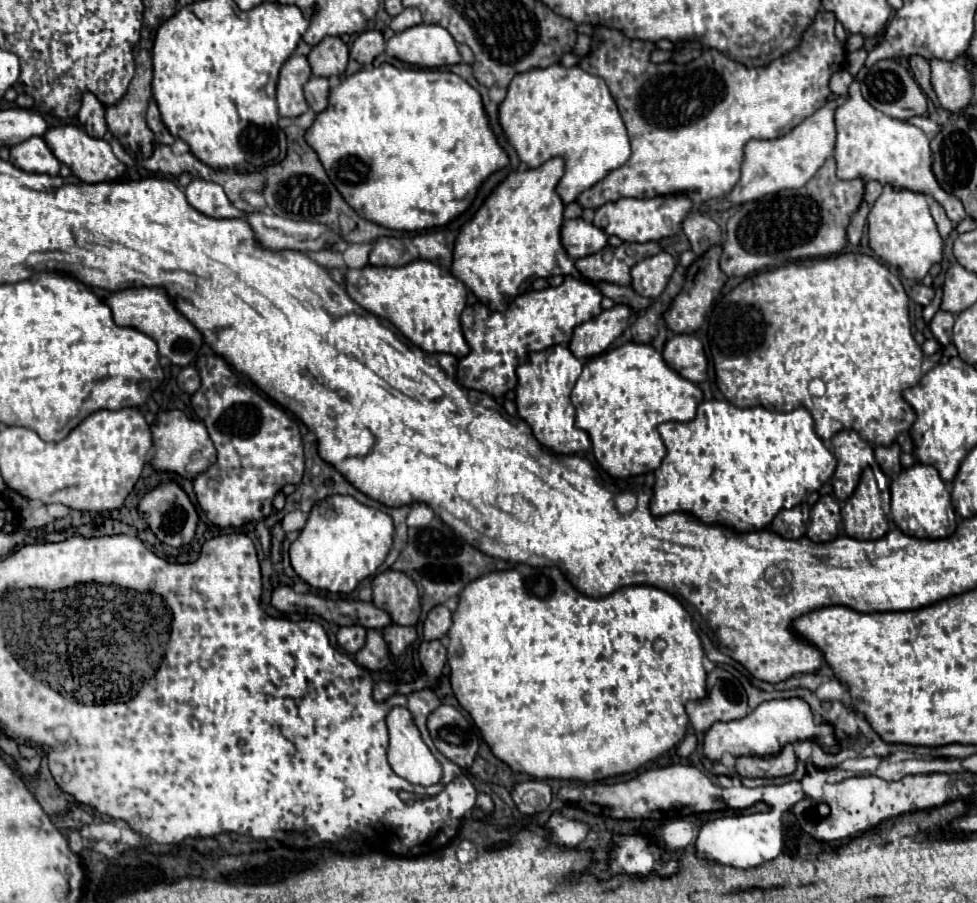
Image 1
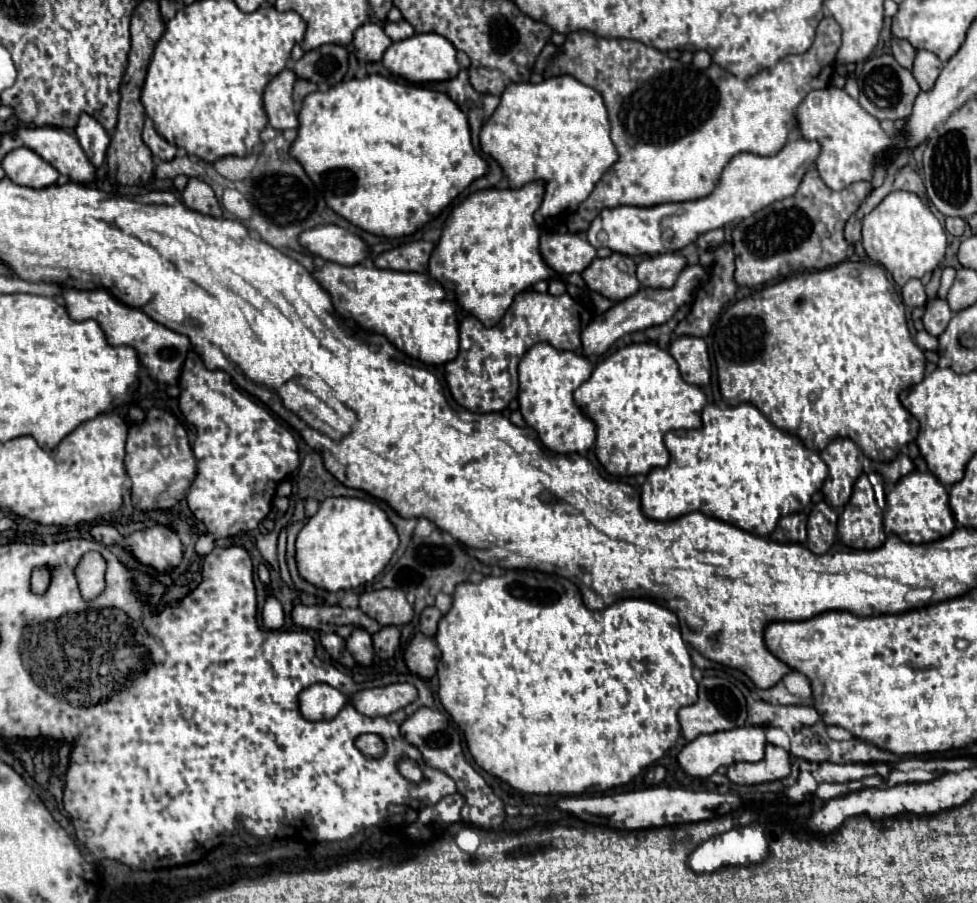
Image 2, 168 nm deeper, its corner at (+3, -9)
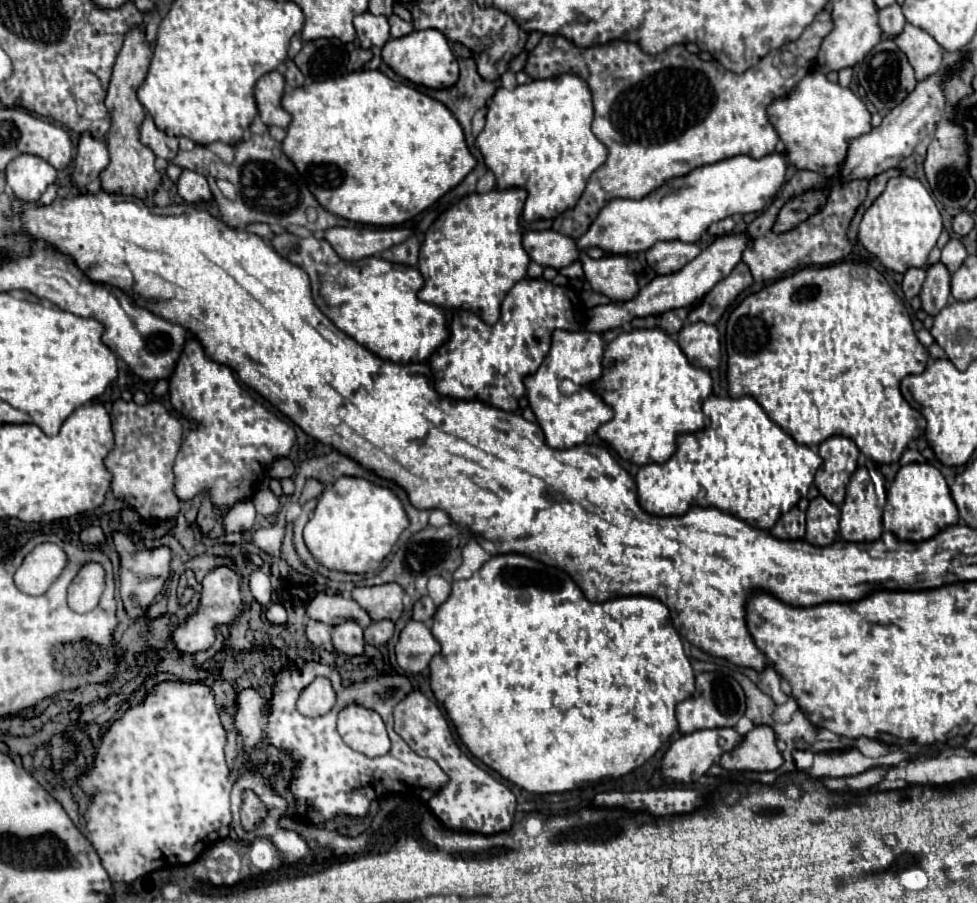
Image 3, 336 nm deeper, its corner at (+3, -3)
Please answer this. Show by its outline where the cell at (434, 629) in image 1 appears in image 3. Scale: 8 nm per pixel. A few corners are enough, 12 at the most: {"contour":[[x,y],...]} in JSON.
{"contour":[[430,597],[414,603],[412,619],[430,623],[436,605]]}

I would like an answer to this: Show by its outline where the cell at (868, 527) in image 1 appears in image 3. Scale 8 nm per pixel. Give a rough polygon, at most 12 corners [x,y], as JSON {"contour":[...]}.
{"contour":[[858,467],[842,505],[843,541],[876,541],[886,499],[880,470]]}

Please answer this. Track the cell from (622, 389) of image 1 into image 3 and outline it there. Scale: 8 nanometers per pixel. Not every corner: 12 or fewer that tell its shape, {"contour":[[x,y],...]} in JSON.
{"contour":[[664,331],[606,347],[588,387],[614,411],[622,459],[672,457],[704,427],[708,371]]}

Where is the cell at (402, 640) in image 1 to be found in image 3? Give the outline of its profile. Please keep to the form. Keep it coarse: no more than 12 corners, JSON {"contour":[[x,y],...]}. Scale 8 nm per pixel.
{"contour":[[390,619],[372,621],[364,629],[366,643],[380,647],[394,635]]}

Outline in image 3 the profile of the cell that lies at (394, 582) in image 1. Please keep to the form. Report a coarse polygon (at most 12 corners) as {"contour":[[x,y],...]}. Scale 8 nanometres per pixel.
{"contour":[[398,583],[352,589],[374,621],[398,621],[404,591]]}

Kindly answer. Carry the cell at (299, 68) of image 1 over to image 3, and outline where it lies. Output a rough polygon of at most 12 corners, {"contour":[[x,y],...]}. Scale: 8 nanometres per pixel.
{"contour":[[278,71],[258,79],[260,119],[286,129],[292,117],[280,105],[284,77]]}

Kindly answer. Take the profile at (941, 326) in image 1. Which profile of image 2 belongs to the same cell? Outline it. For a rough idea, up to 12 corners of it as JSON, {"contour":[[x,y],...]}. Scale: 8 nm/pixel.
{"contour":[[946,299],[926,303],[922,321],[930,335],[946,329],[952,311]]}

